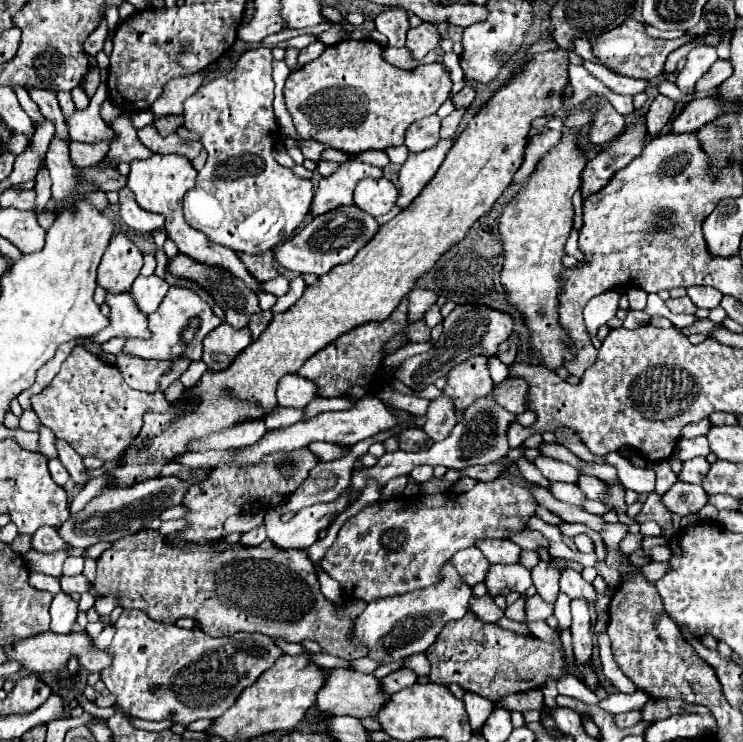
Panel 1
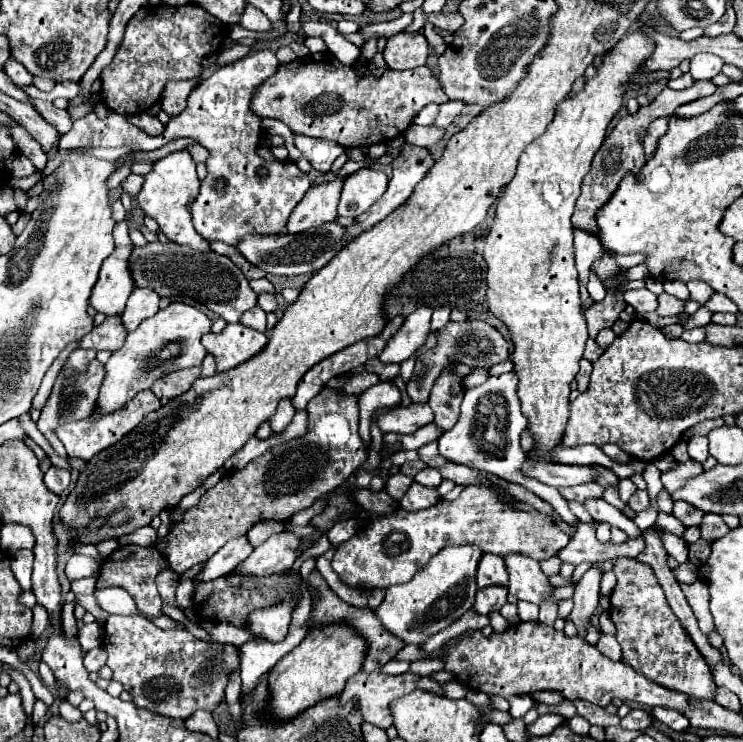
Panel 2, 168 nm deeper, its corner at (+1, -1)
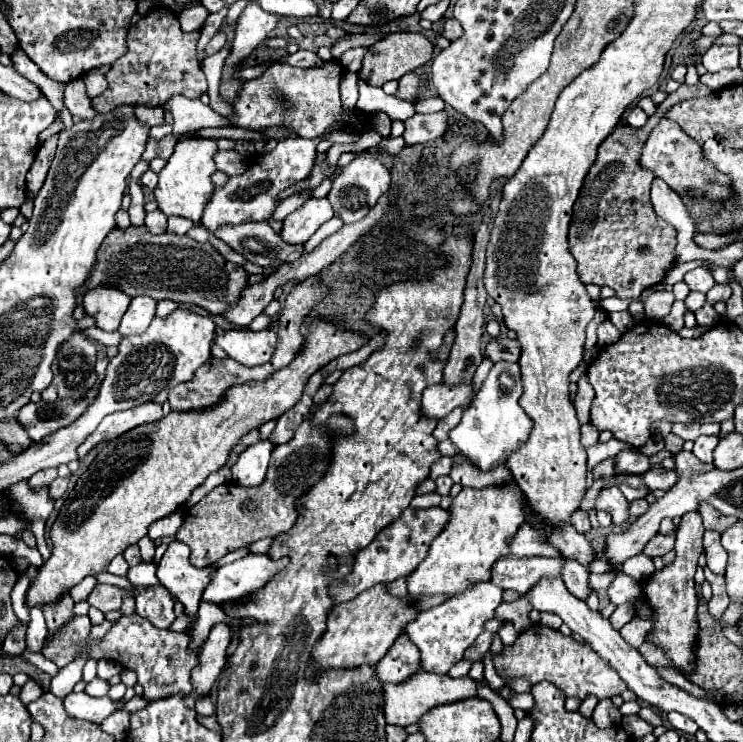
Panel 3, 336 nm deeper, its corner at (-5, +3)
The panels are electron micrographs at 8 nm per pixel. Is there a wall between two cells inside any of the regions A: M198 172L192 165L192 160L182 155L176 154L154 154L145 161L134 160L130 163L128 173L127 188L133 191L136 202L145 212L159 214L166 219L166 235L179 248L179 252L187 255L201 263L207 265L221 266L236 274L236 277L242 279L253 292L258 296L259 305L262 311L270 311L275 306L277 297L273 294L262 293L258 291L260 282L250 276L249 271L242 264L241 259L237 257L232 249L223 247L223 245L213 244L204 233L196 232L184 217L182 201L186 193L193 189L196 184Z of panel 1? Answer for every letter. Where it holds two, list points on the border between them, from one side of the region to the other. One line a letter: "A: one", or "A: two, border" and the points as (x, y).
A: one

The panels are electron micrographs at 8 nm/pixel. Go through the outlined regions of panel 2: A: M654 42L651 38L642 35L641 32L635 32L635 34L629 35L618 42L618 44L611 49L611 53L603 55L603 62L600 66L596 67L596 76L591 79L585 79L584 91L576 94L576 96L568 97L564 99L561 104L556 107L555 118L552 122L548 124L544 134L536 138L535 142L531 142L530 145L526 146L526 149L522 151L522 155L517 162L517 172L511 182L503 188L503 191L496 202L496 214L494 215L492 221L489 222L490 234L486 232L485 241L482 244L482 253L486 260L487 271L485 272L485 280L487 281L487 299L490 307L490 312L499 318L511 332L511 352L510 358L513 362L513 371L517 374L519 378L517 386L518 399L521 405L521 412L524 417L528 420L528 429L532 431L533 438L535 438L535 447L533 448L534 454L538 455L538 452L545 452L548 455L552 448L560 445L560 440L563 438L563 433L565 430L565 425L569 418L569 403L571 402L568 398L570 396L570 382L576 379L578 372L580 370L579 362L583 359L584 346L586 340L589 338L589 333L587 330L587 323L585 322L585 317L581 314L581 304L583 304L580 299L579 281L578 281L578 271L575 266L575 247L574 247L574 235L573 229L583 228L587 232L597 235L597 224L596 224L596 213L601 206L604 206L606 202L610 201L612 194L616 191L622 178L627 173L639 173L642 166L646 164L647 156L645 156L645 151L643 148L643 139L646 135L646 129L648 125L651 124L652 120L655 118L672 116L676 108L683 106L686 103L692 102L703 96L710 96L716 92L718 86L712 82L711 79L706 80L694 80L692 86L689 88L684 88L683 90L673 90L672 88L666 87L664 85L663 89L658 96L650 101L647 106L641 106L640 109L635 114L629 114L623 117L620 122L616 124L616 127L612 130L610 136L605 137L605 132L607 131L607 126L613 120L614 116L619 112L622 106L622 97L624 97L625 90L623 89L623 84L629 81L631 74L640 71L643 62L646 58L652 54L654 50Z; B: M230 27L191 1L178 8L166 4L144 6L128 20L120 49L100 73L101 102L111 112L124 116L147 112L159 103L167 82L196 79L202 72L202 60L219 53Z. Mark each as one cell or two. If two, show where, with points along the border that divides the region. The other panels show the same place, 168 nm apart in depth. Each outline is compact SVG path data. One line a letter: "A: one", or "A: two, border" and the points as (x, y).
A: two, border (605, 137), (593, 154), (590, 167), (581, 182), (580, 193), (570, 218), (574, 227)
B: one

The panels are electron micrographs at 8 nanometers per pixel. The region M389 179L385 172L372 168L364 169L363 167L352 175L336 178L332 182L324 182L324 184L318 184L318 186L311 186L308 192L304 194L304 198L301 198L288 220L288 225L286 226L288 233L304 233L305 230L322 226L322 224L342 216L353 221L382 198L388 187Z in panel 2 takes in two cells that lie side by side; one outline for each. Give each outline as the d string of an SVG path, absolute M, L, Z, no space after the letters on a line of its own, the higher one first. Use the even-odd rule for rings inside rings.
M364 167L349 175L344 181L337 205L338 217L345 216L353 221L357 216L364 214L382 198L389 179L385 172Z
M348 176L318 184L318 186L311 186L288 220L286 226L288 233L304 233L305 230L322 226L336 219L338 217L337 205L339 205L341 190L346 178Z

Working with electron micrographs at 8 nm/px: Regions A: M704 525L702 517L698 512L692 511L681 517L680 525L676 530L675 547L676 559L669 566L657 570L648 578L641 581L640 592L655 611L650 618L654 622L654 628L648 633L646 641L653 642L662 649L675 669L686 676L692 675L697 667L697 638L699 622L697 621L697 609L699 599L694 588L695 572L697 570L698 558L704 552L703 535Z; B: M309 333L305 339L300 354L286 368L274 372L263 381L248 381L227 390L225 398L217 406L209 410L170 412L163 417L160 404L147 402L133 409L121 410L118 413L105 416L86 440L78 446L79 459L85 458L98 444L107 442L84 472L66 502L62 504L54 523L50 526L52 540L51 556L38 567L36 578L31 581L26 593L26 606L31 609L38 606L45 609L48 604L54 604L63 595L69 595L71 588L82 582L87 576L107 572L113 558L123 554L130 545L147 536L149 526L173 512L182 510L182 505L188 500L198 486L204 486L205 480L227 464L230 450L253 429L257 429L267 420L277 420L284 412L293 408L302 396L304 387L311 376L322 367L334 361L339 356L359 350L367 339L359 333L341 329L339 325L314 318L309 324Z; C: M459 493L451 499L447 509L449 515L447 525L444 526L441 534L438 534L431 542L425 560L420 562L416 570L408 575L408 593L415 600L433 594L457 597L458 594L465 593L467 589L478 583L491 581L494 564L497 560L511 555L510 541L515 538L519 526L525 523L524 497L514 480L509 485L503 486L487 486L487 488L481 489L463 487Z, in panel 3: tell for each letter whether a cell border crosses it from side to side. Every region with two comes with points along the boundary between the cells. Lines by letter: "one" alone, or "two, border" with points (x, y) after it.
A: one
B: two, border (162, 417), (155, 421), (134, 426), (118, 437), (106, 441)
C: one

